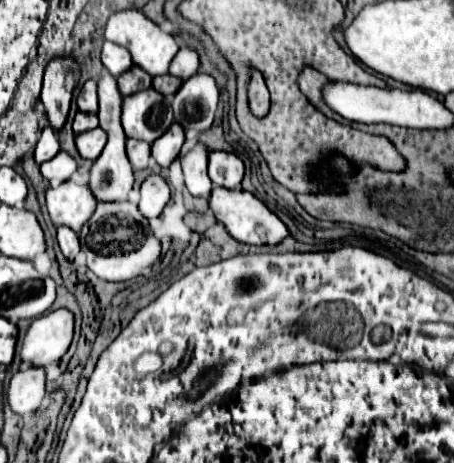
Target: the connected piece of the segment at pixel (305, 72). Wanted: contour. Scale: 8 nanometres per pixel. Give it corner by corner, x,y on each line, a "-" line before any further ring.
304,67
298,75
298,87
310,103
318,103
322,107
324,103
320,103
320,93
316,91
316,87
320,87
320,79
324,79
324,75
320,71
316,71
312,67

